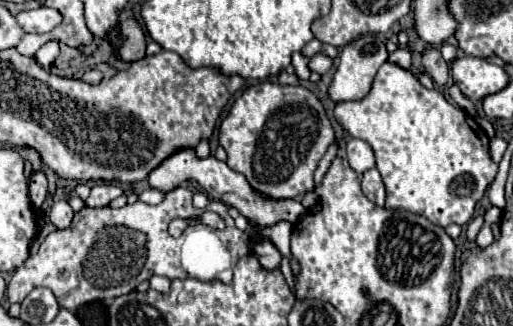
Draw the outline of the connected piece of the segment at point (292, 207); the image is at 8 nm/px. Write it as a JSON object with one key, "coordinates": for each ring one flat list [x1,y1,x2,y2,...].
{"coordinates":[[191,147,179,149,177,153,169,155,163,163,159,163,159,165,153,169,153,171,149,173,149,177,147,177,147,181,149,181,151,187,155,187,155,189,159,189,159,191,165,191,165,193,171,191,171,189,175,189,175,187,179,187,181,183,193,181,193,179,205,189,205,193,207,193,211,199,223,201,223,203,227,203,227,205,231,205,231,207,235,207,235,209,239,209,239,213,245,215,247,219,251,219,251,223,257,225,257,227,267,227,267,225,273,225,273,223,277,223,277,221,281,221,281,219,299,221,299,219,307,213,307,209,305,209,299,201,295,201,295,199,285,199,283,203,275,203,275,201,271,201,271,199,263,199,257,191,253,191,253,189,249,187,247,179,243,179,243,175,235,173,233,169,229,169,227,163,219,161,219,159,213,157,213,155,201,159,201,157,197,157,195,149,191,149]]}

